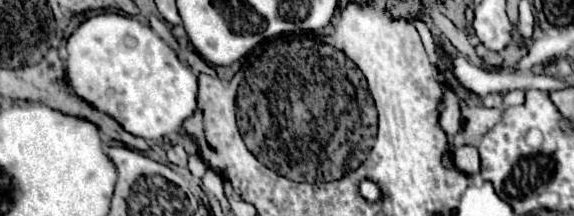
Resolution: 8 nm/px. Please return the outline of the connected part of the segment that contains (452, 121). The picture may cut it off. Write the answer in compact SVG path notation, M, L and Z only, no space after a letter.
M446 91L444 101L442 101L442 117L440 125L448 135L454 135L460 129L460 107L458 107L458 97L452 91Z

